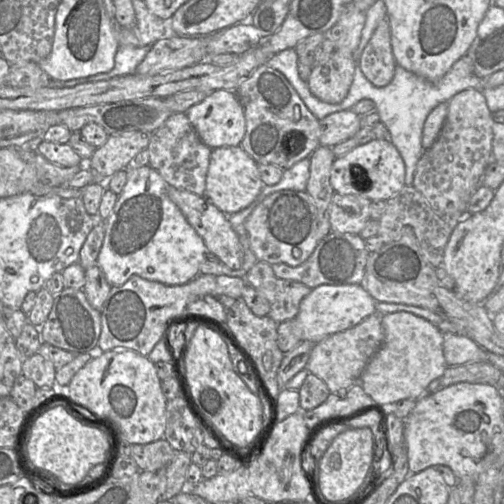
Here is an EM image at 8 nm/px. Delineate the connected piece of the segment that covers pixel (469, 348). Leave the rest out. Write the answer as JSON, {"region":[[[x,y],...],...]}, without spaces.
{"region":[[[443,334],[443,353],[448,366],[487,361],[487,351],[466,335]]]}

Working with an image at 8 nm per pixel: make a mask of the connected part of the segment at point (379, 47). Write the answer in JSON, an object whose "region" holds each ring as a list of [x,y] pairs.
{"region":[[[387,18],[382,19],[377,25],[357,63],[364,76],[375,87],[387,86],[392,81],[397,64],[392,54]]]}

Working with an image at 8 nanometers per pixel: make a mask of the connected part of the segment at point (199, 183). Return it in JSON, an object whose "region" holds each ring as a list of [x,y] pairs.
{"region":[[[173,113],[155,130],[147,146],[149,166],[171,186],[205,196],[211,150],[197,135],[186,113]]]}

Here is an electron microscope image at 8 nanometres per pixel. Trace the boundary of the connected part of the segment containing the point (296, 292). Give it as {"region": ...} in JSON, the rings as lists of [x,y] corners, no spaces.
{"region":[[[263,261],[247,271],[245,280],[269,301],[268,316],[277,323],[294,319],[302,299],[312,290],[301,282],[278,278],[272,265]]]}

